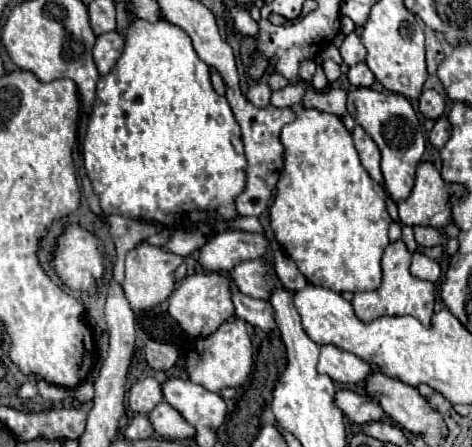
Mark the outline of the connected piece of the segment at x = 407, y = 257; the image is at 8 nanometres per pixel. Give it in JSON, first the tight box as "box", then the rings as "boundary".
{"box":[351,239,435,325],"boundary":[[[403,239],[389,243],[389,247],[385,249],[385,255],[383,255],[383,261],[381,261],[381,267],[383,267],[381,287],[373,293],[355,293],[355,299],[351,303],[355,309],[355,315],[363,323],[371,323],[385,315],[411,315],[425,325],[431,323],[433,305],[435,305],[435,285],[431,281],[413,277],[409,273],[409,263],[411,263],[411,253],[409,253],[407,245],[403,243]]]}

